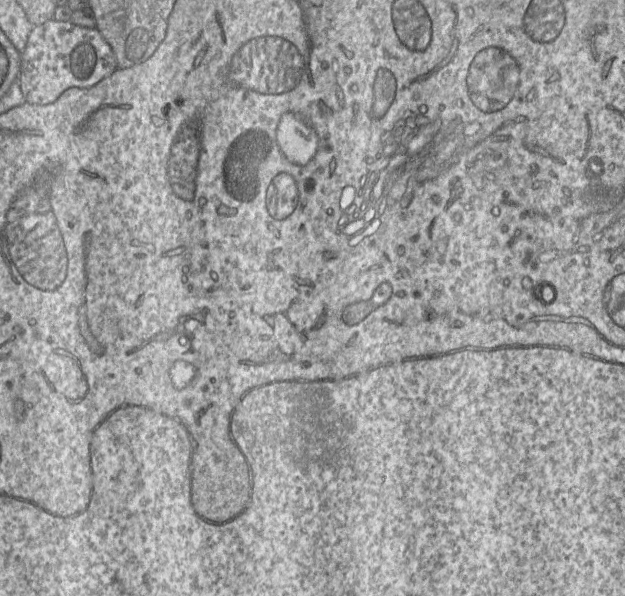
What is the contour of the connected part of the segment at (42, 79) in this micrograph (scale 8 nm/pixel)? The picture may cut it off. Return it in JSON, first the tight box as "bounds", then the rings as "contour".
{"bounds":[19,19,118,104],"contour":[[[51,19],[34,26],[20,54],[19,81],[23,97],[30,104],[52,103],[65,90],[91,87],[118,68],[111,46],[97,28],[81,27],[70,21]]]}

